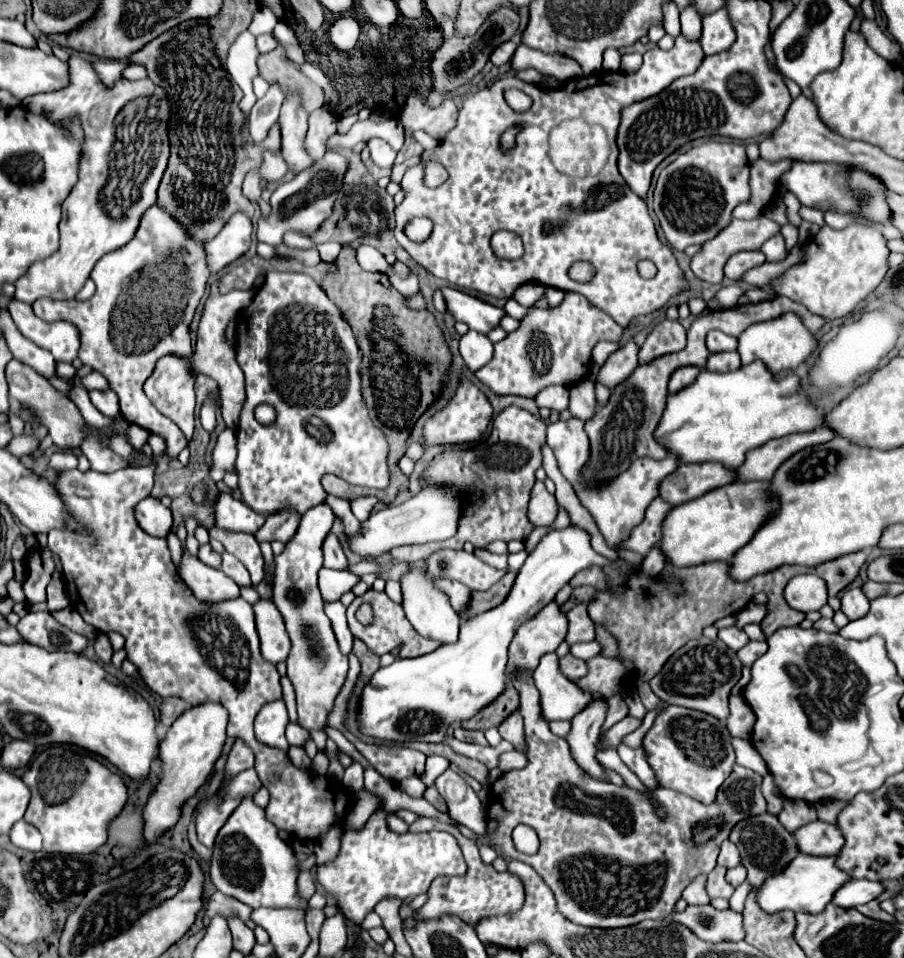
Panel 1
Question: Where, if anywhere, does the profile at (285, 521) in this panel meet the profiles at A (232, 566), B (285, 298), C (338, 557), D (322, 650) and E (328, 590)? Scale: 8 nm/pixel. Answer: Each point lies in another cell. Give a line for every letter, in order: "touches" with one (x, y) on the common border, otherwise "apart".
A: apart
B: touches (285, 509)
C: apart
D: touches (296, 529)
E: apart

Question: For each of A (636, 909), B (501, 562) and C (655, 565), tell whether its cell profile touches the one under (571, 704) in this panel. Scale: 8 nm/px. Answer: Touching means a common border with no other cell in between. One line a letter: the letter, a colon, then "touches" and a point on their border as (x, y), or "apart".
A: touches (539, 698)
B: apart
C: apart

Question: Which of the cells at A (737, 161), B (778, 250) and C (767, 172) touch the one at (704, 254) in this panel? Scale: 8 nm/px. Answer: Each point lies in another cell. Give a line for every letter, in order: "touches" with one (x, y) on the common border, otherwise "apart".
A: touches (717, 233)
B: touches (768, 238)
C: touches (747, 219)

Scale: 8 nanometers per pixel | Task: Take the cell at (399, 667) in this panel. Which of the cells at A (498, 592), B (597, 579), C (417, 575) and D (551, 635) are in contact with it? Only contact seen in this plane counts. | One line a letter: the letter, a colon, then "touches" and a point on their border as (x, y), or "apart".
A: touches (501, 603)
B: touches (582, 570)
C: touches (458, 634)
D: touches (518, 626)

